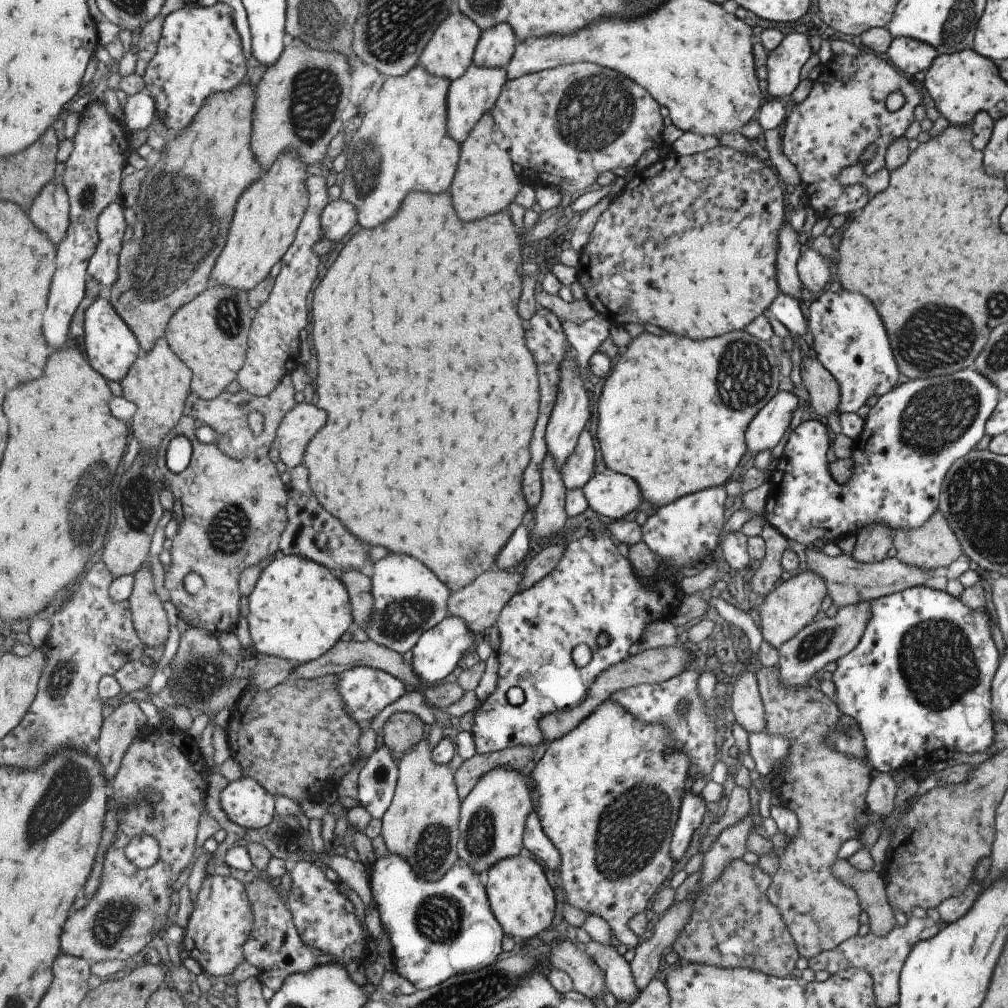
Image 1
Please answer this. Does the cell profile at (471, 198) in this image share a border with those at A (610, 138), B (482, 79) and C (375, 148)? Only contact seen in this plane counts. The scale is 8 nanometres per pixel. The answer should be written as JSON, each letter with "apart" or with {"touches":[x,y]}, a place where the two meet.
{"A":{"touches":[493,123]},"B":{"touches":[474,125]},"C":{"touches":[455,166]}}

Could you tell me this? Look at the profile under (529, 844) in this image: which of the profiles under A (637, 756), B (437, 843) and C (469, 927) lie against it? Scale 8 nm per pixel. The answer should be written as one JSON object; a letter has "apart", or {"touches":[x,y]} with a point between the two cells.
{"A":{"touches":[549,841]},"B":"apart","C":"apart"}

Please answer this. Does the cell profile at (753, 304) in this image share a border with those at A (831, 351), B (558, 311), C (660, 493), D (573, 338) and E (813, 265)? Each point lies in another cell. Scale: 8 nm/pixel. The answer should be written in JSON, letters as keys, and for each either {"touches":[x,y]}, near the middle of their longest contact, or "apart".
{"A":"apart","B":{"touches":[591,306]},"C":{"touches":[703,338]},"D":{"touches":[604,317]},"E":"apart"}

